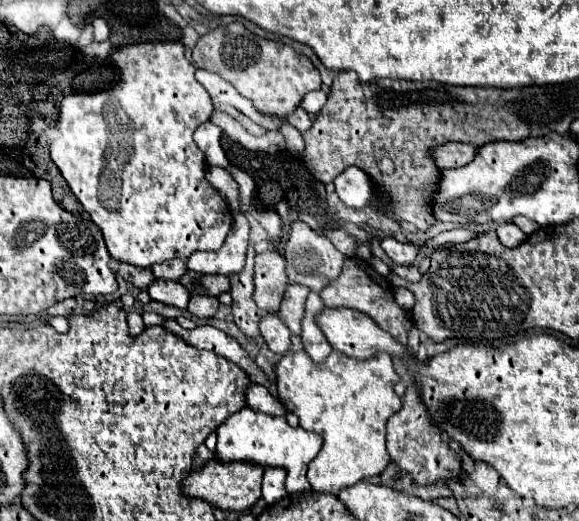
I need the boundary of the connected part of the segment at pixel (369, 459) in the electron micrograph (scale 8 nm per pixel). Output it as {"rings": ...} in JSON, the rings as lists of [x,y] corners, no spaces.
{"rings":[[[290,351],[280,359],[276,365],[276,385],[282,405],[298,415],[300,427],[324,437],[322,451],[312,459],[308,467],[308,479],[314,491],[336,495],[344,487],[350,487],[366,477],[380,475],[384,471],[384,467],[390,463],[390,455],[386,451],[386,421],[402,407],[402,399],[394,393],[394,385],[398,381],[400,377],[396,375],[392,359],[386,351],[378,351],[364,361],[348,357],[340,351],[332,351],[326,363],[314,363],[306,351]]]}

